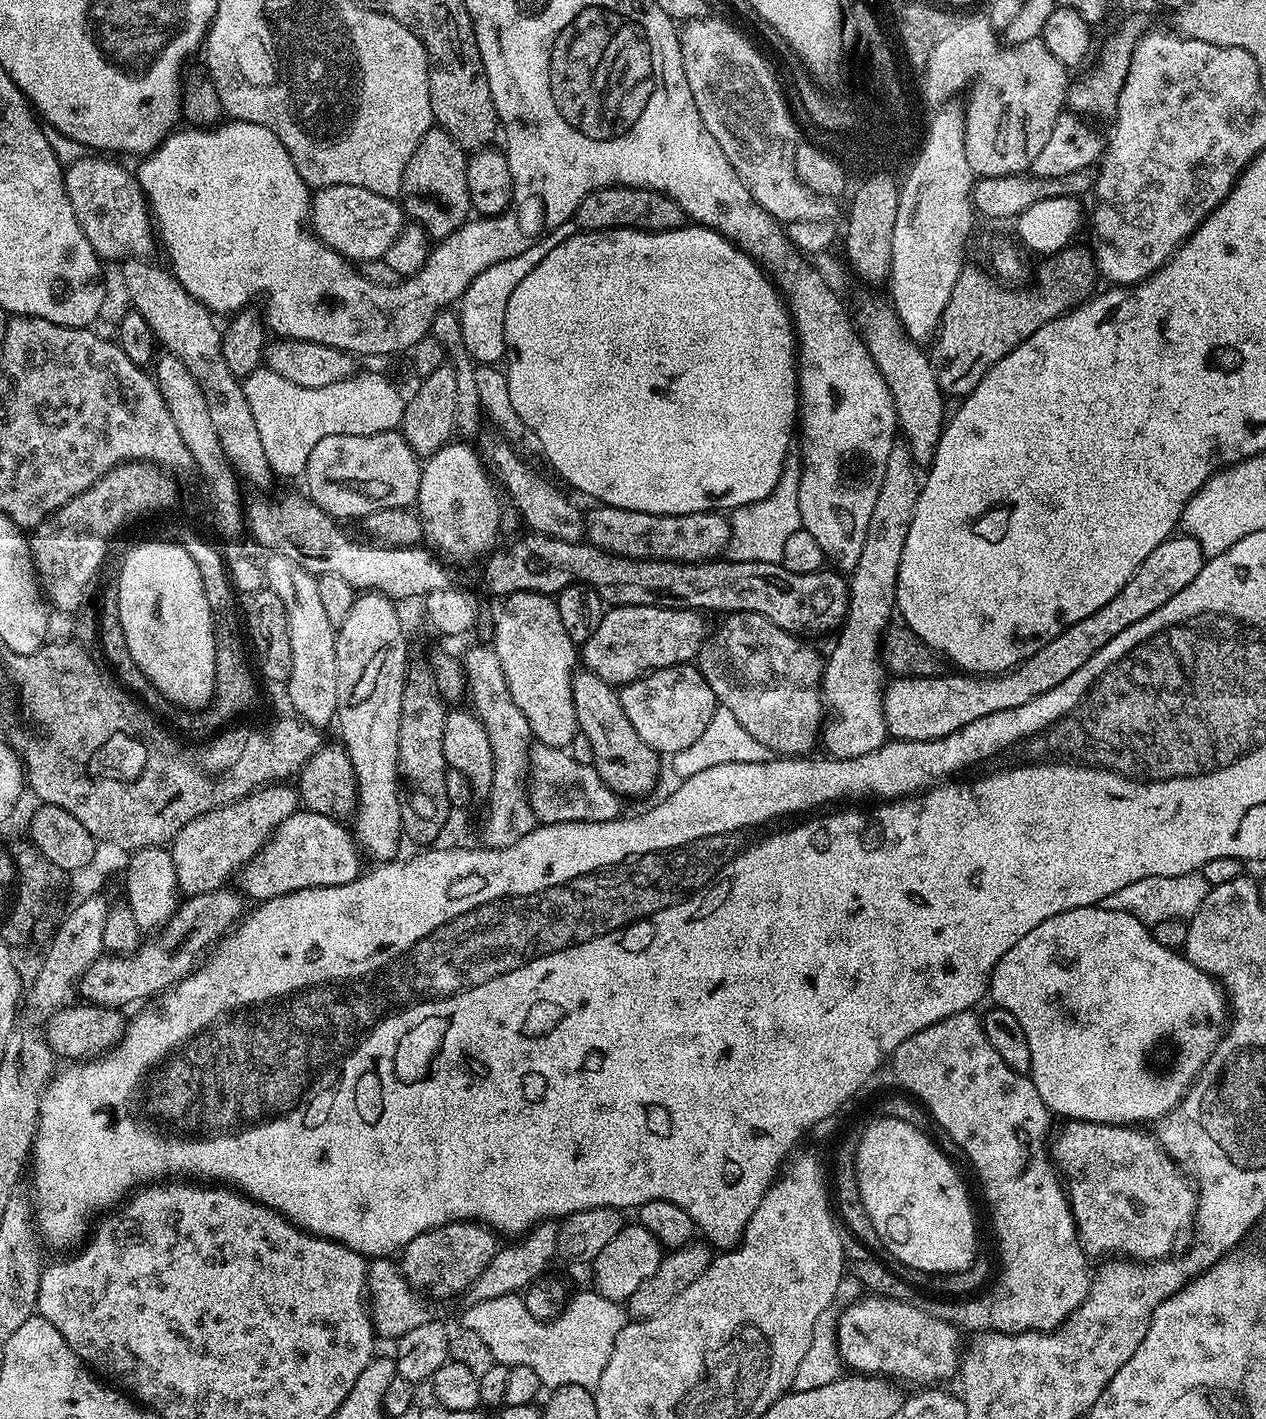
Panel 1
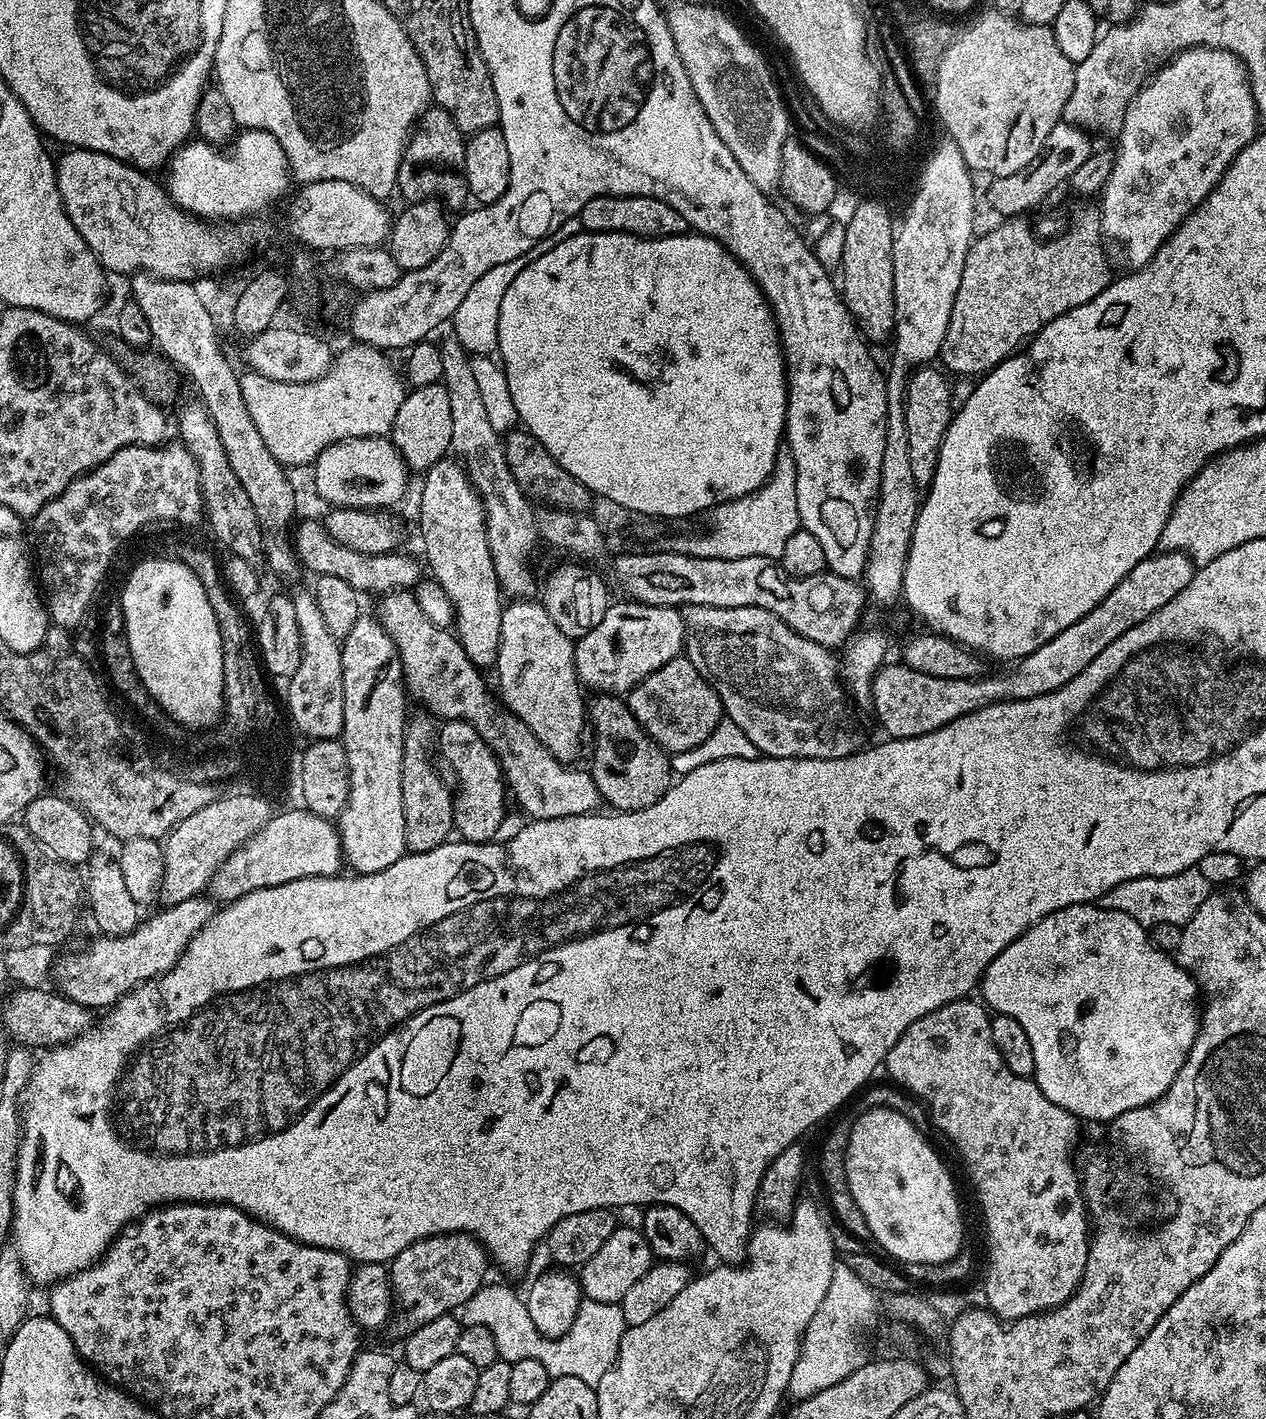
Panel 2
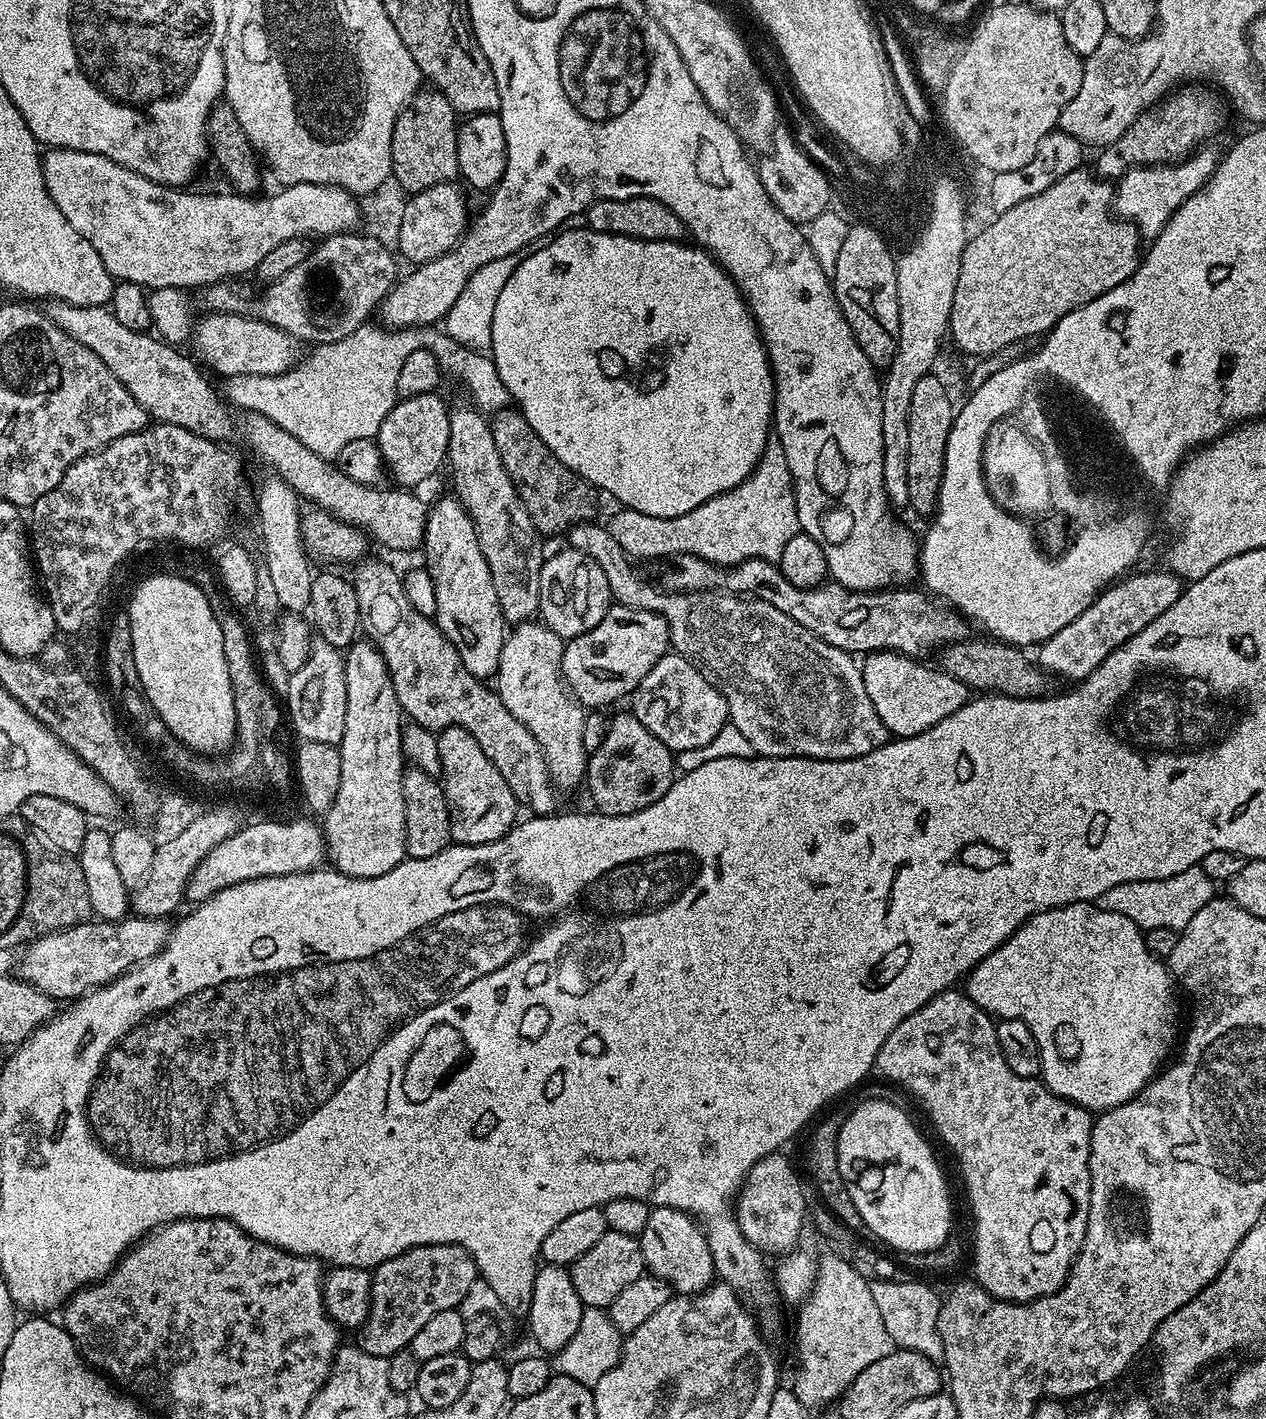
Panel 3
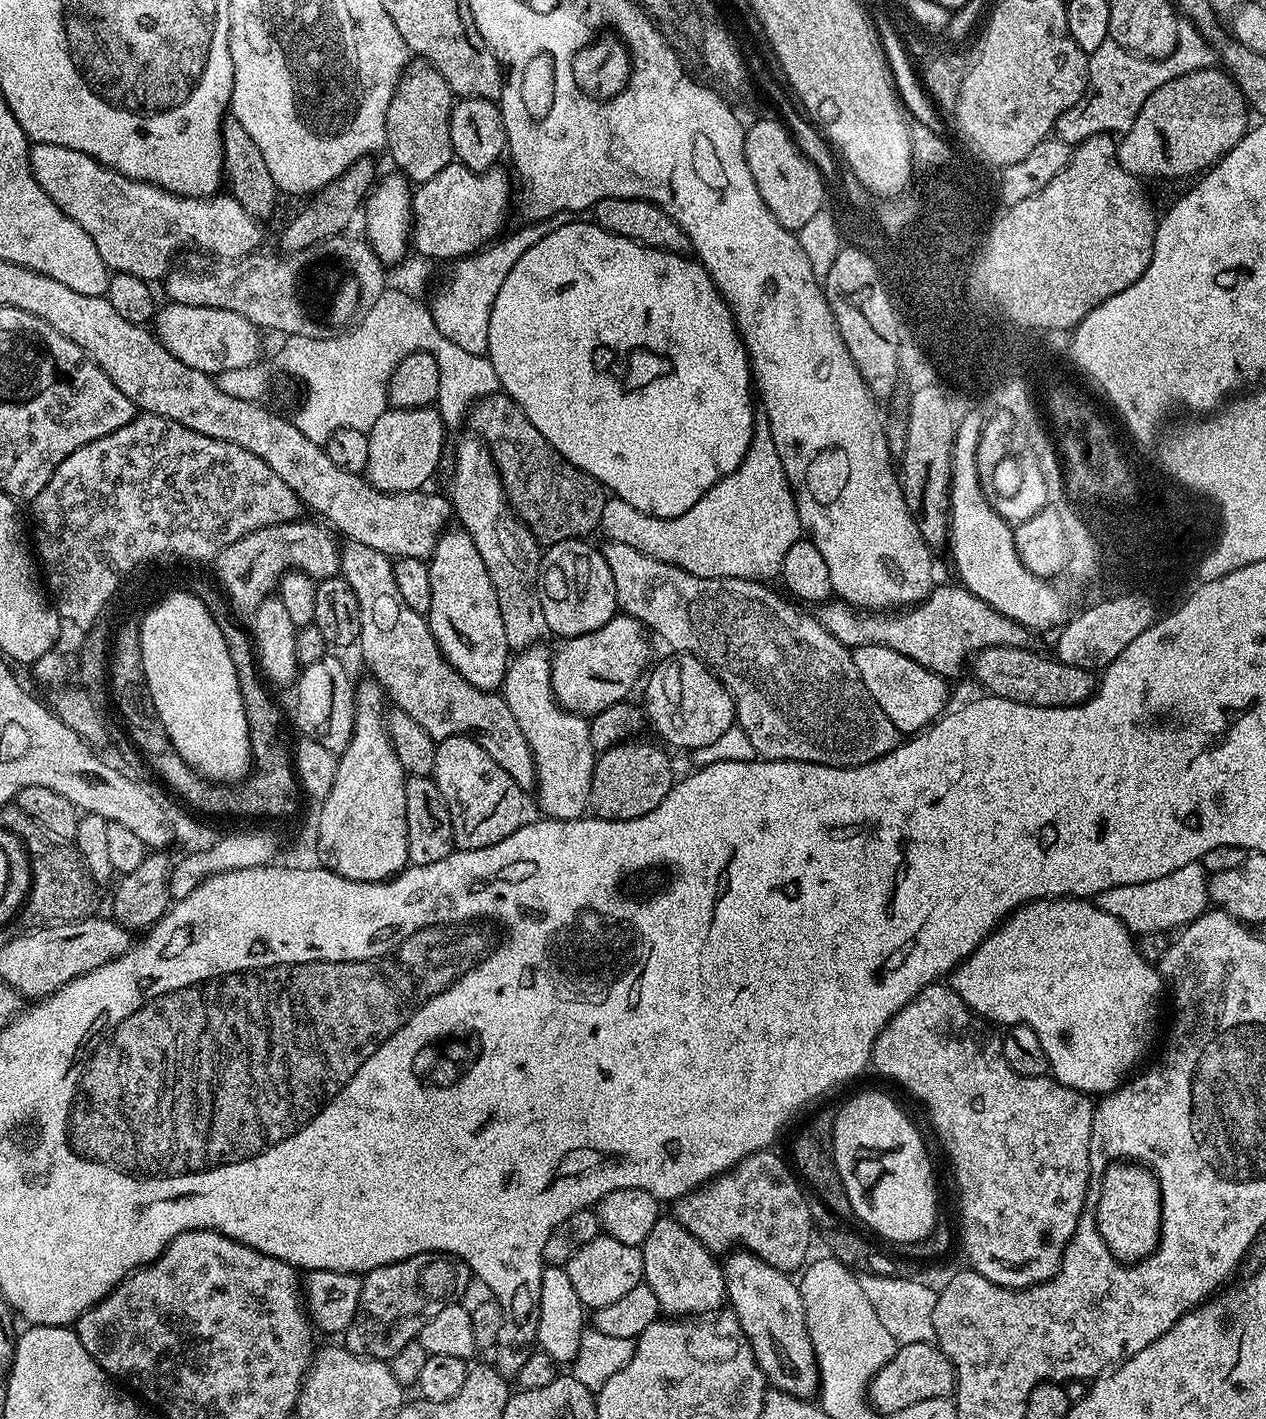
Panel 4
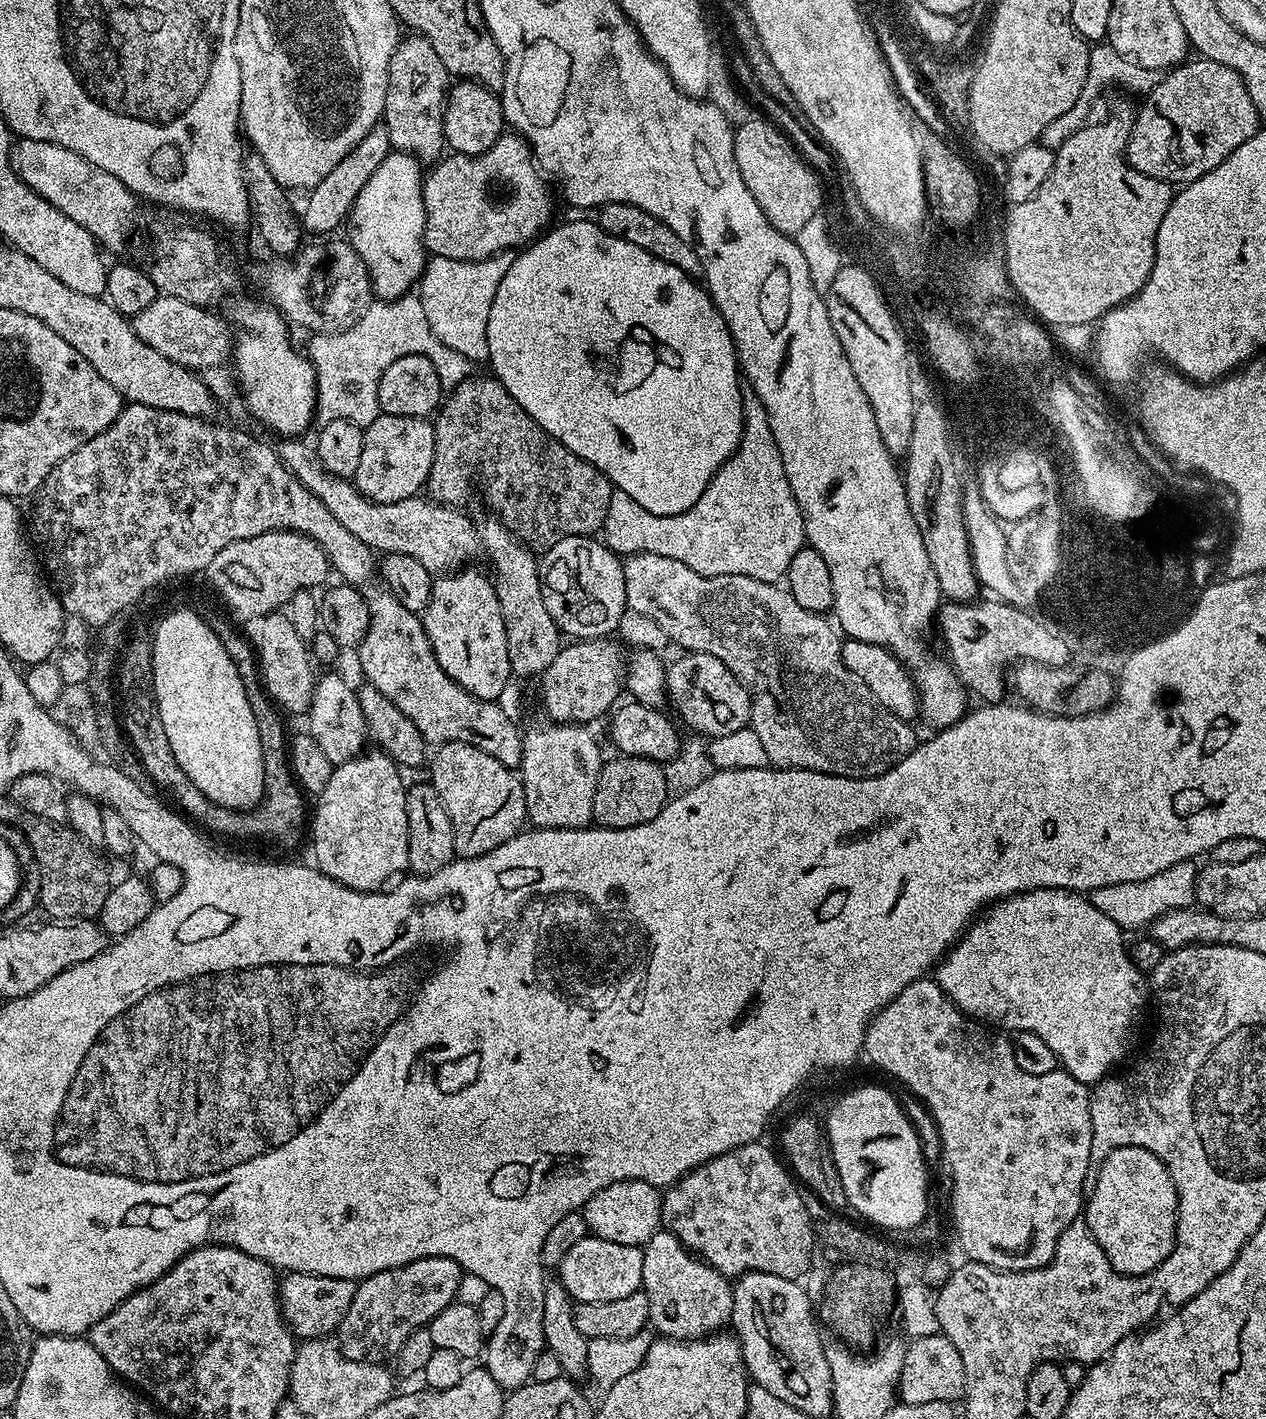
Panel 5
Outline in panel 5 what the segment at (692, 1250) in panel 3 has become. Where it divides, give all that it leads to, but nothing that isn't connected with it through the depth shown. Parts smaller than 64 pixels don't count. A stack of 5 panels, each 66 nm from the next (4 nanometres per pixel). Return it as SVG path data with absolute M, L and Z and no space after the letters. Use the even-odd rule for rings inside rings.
M667 1230L653 1234L643 1249L642 1291L648 1299L651 1327L661 1337L699 1340L731 1325L734 1298L729 1277L723 1276L699 1256L689 1252L676 1235Z

